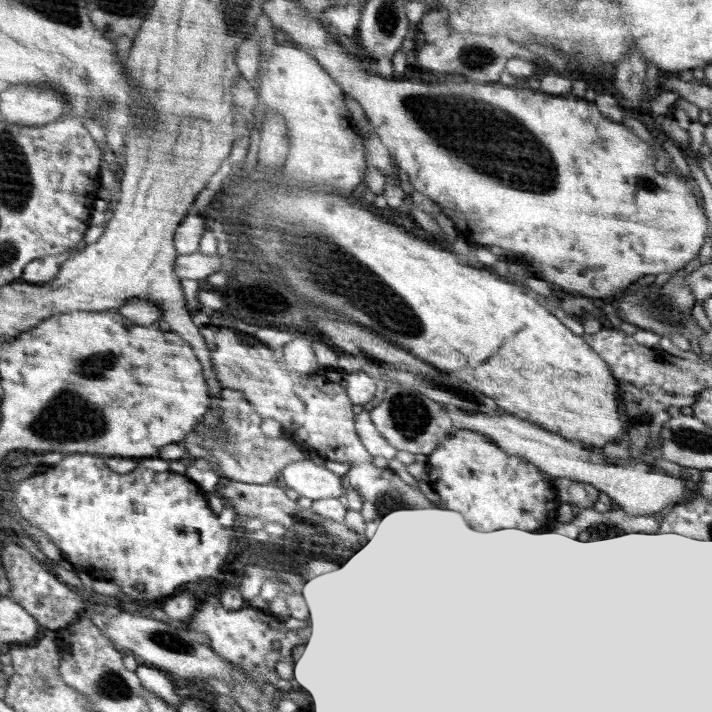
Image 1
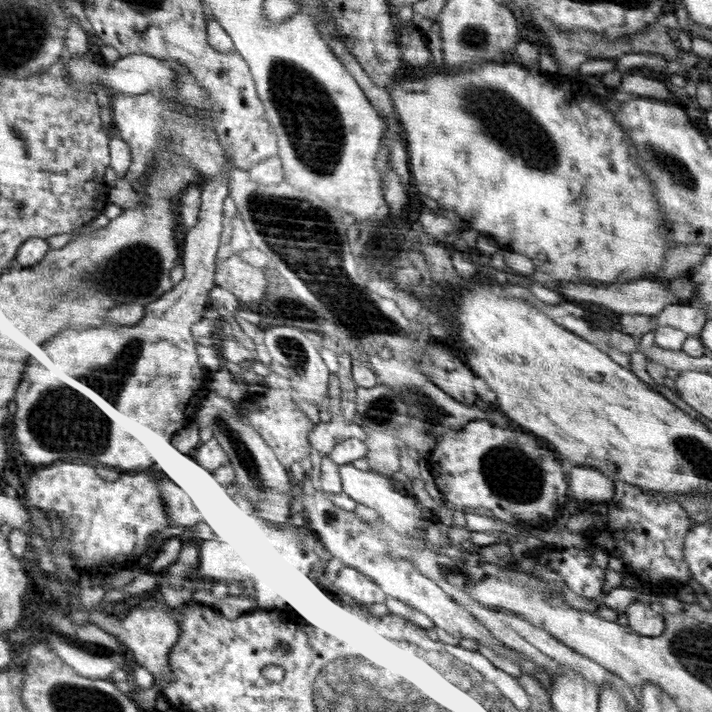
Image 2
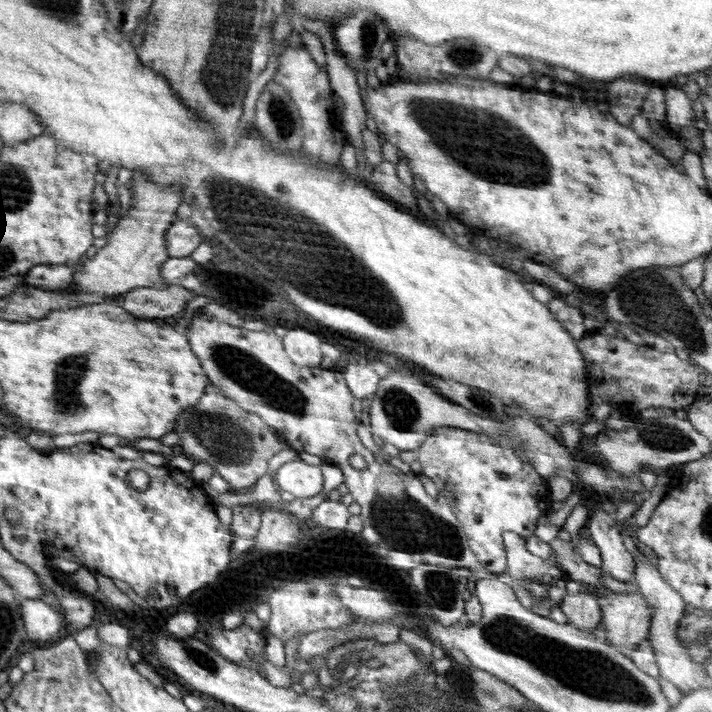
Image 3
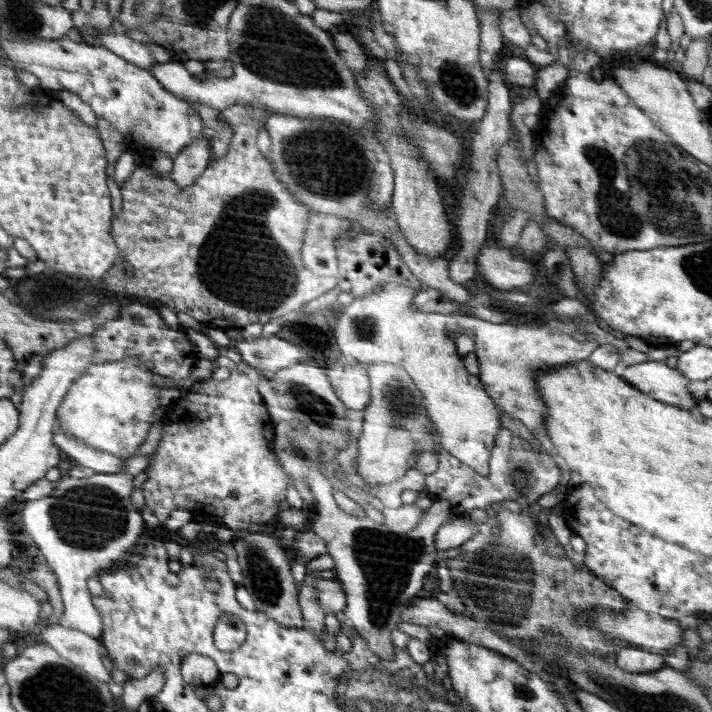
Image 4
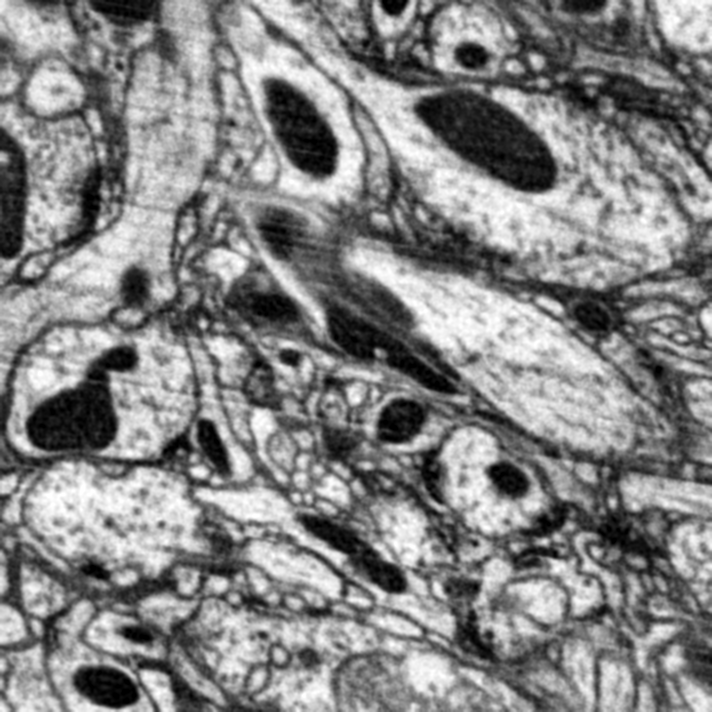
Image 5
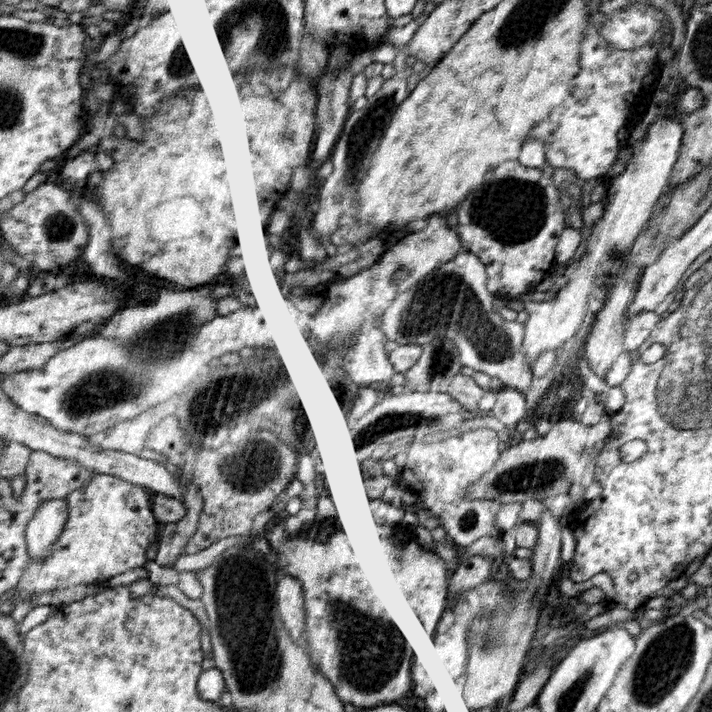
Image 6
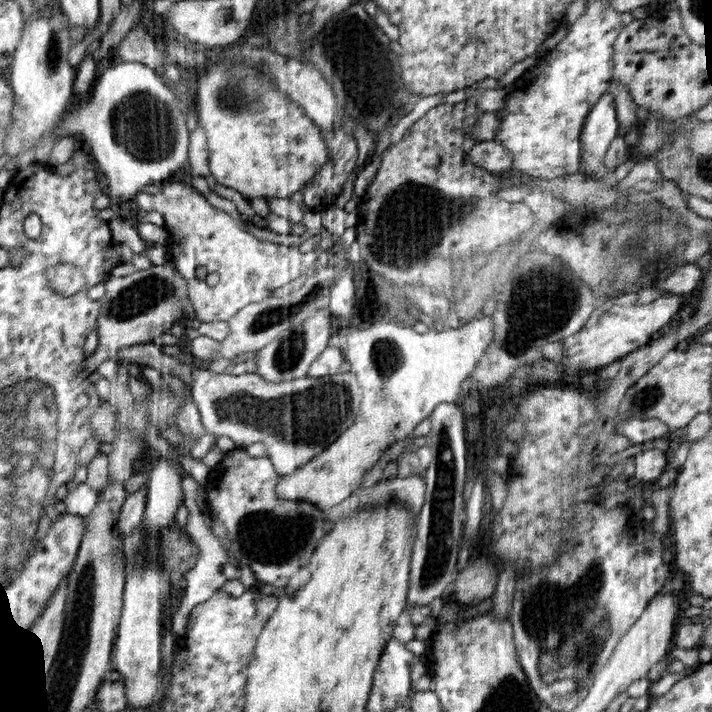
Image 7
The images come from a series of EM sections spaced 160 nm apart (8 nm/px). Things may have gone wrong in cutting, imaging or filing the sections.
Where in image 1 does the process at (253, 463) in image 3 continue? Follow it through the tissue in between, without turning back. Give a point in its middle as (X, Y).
(246, 455)

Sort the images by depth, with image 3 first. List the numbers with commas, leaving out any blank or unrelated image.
3, 1, 5, 2, 6, 7, 4

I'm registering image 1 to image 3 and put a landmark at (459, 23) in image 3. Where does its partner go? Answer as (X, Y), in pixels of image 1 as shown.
(474, 26)

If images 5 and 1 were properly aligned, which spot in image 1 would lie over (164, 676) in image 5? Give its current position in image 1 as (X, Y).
(164, 676)

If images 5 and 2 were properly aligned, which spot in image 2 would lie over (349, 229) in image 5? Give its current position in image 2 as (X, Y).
(357, 221)

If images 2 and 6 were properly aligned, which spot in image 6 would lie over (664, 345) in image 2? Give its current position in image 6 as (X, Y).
(392, 51)

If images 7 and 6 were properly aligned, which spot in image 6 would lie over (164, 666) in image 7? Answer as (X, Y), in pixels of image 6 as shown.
(652, 116)

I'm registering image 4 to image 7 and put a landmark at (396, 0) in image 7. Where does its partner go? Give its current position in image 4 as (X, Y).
(8, 247)

